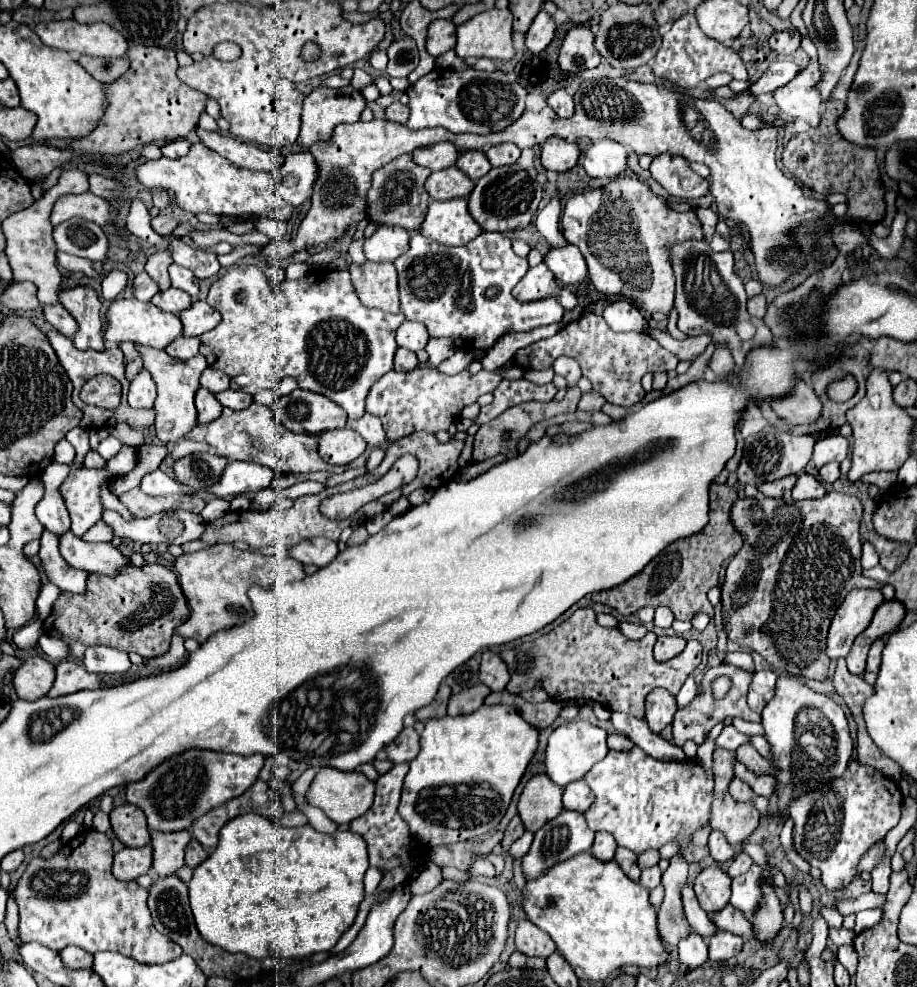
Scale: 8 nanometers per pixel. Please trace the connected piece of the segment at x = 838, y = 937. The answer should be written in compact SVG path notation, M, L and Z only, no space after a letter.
M830 928L830 940L832 940L836 946L852 944L854 932L850 932L850 930L846 930L846 928Z

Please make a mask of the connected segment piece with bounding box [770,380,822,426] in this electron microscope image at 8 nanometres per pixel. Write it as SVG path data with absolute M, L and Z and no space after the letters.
M802 380L796 384L796 388L790 396L772 400L770 406L782 420L786 420L792 426L812 424L818 420L818 416L822 412L822 402L814 394L814 390Z

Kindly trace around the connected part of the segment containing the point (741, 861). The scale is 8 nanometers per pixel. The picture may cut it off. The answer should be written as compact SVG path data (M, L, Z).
M740 854L740 856L736 856L736 862L734 862L734 866L732 866L732 862L730 862L728 874L730 874L732 878L734 878L734 876L738 876L738 874L744 874L744 872L748 872L750 864L752 864L752 860L750 860L746 854Z

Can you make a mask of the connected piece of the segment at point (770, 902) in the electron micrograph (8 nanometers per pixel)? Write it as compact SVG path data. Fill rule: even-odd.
M766 886L766 898L762 898L762 906L758 906L758 912L748 916L748 920L754 926L756 940L762 944L768 944L776 938L776 934L784 926L784 916L782 916L782 904L778 902L778 896L774 894L774 886Z

